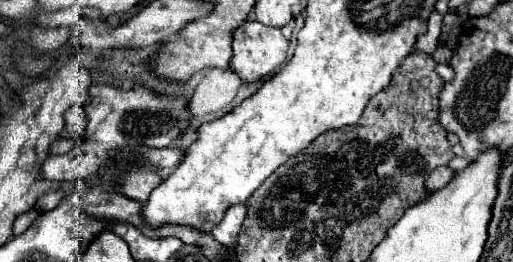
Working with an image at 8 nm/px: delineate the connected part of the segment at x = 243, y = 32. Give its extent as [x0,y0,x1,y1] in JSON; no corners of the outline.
[231,21,289,83]

